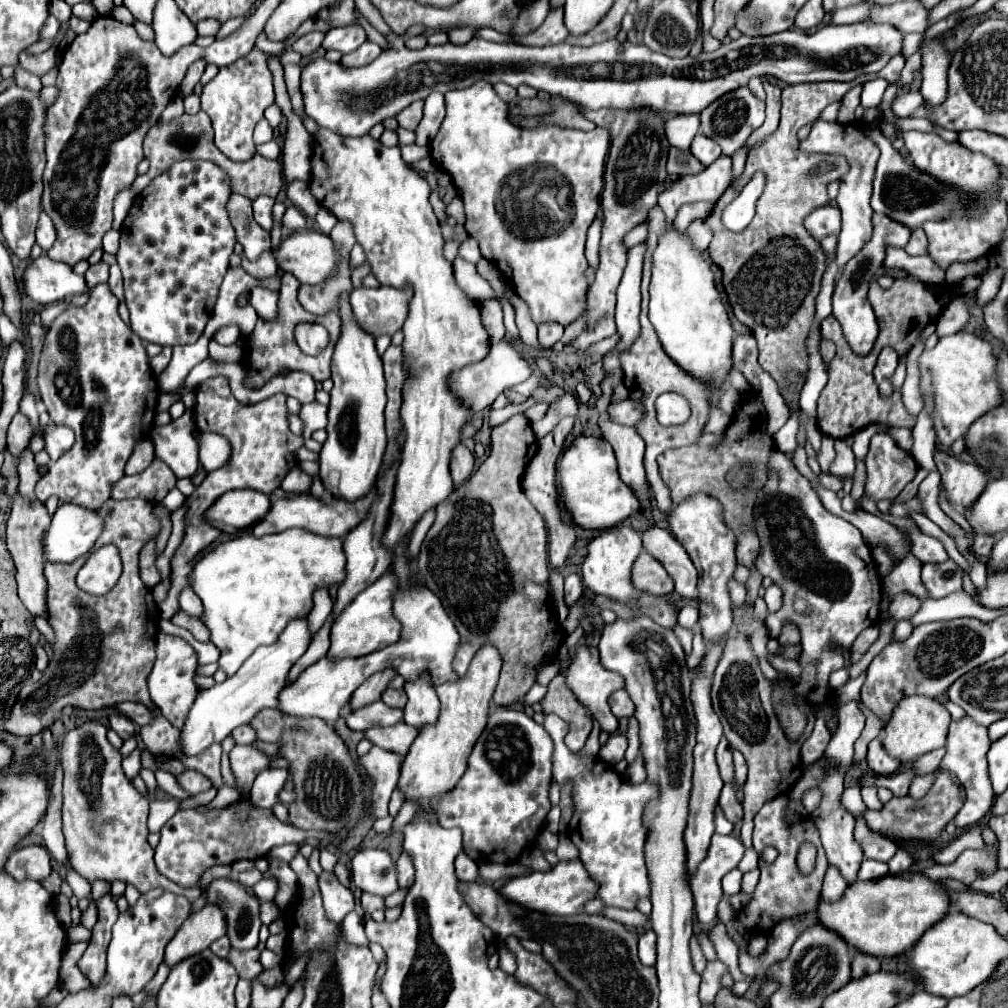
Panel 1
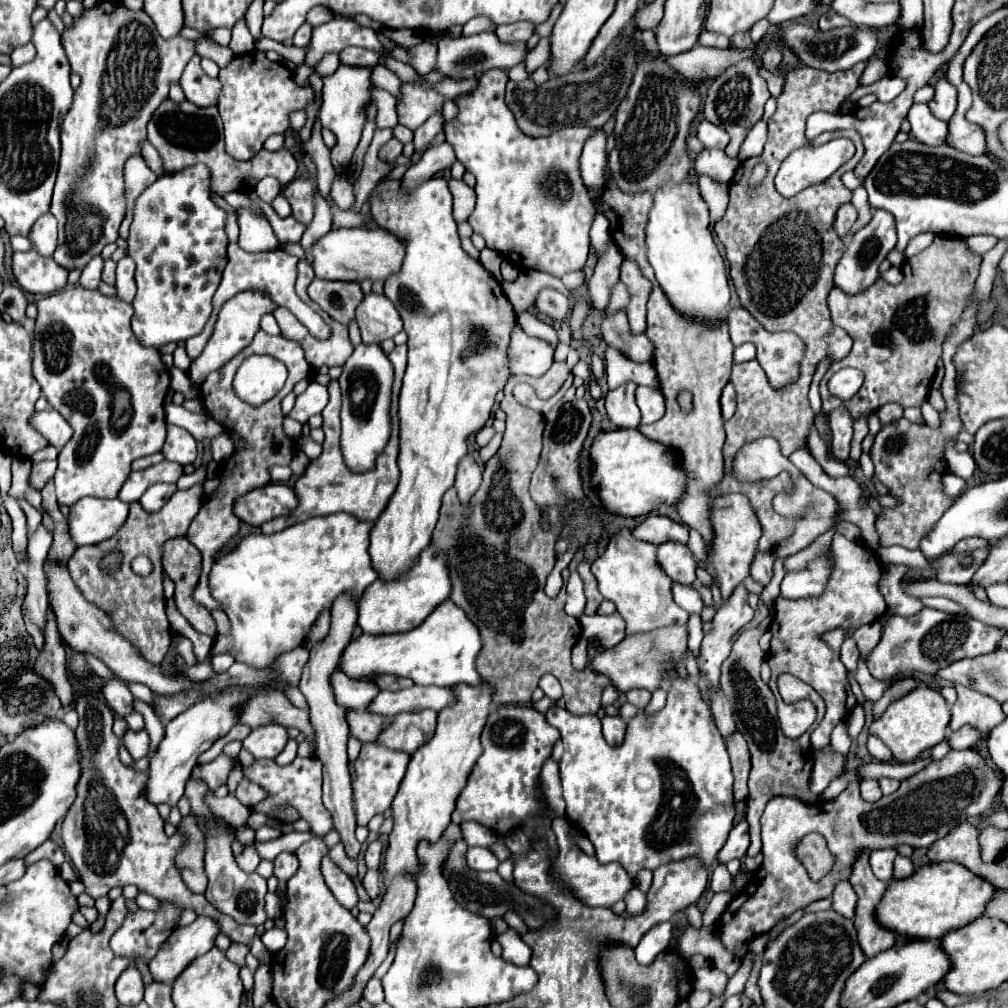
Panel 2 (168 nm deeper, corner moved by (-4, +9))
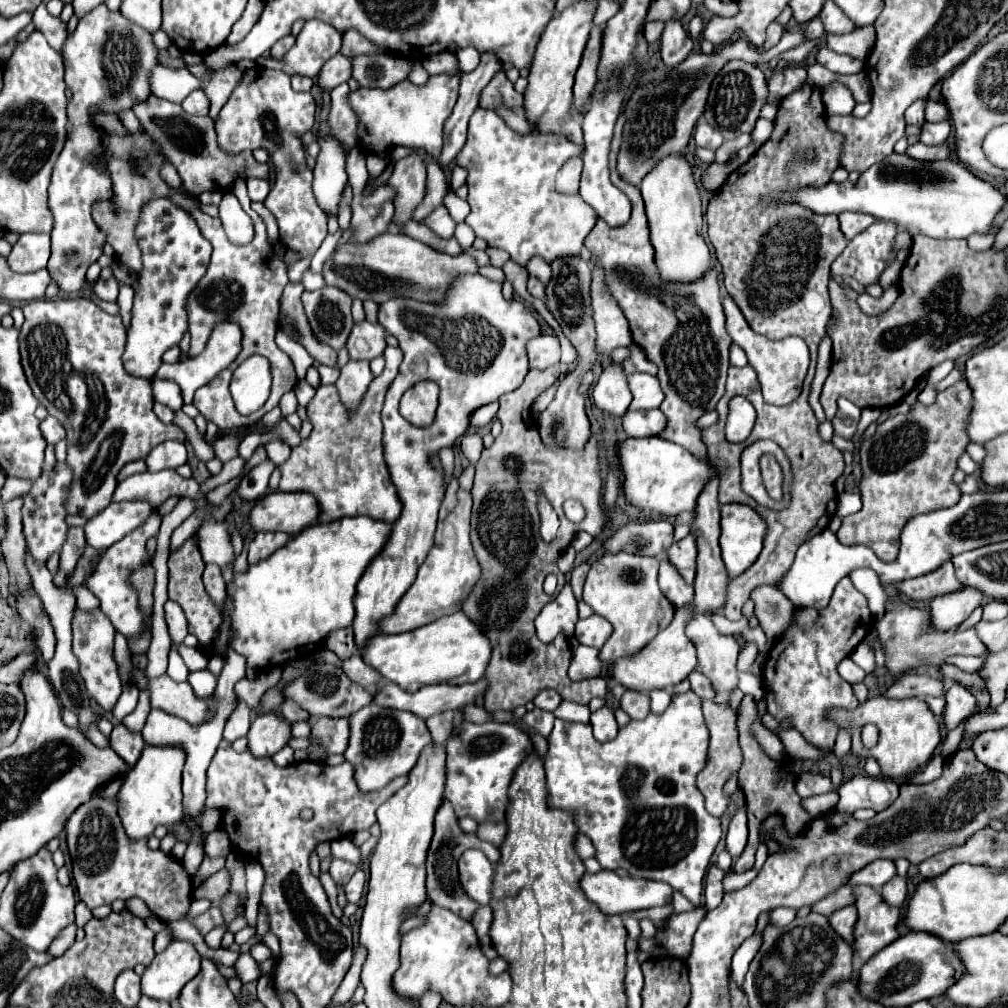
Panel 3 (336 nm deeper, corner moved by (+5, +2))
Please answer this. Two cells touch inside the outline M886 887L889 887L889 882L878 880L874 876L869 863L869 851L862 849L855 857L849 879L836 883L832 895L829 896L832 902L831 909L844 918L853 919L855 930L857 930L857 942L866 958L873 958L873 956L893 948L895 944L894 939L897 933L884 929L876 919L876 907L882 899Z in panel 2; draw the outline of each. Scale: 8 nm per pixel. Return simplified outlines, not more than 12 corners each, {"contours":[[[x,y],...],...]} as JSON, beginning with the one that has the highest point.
{"contours":[[[868,849],[855,857],[849,882],[853,922],[866,958],[894,947],[897,933],[878,924],[889,882],[878,880]],[[849,879],[836,883],[831,909],[855,916],[857,895]]]}

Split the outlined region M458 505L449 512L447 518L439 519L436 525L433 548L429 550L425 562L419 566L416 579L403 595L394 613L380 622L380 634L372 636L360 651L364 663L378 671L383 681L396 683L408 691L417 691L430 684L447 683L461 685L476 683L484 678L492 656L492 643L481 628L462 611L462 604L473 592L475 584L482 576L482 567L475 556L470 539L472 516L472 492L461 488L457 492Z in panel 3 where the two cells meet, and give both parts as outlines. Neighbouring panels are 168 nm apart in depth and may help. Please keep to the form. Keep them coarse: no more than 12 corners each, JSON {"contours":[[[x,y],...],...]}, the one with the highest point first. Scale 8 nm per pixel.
{"contours":[[[472,492],[438,520],[433,548],[383,634],[462,610],[481,579]],[[462,610],[360,651],[408,691],[484,678],[492,643]]]}

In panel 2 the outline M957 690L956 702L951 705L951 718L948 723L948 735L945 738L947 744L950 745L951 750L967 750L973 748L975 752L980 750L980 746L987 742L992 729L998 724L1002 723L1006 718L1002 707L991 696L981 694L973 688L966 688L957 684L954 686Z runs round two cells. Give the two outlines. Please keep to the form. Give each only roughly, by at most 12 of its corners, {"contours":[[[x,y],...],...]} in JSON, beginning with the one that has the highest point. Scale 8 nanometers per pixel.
{"contours":[[[957,684],[948,730],[979,732],[975,752],[1006,718],[991,696]],[[971,726],[948,730],[951,750],[971,749],[979,732]]]}

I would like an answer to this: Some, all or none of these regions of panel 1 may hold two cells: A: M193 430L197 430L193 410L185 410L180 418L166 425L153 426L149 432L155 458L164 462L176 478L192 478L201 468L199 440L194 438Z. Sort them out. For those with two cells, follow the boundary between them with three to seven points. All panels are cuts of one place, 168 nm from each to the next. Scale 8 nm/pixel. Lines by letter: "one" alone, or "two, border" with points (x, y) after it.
A: one

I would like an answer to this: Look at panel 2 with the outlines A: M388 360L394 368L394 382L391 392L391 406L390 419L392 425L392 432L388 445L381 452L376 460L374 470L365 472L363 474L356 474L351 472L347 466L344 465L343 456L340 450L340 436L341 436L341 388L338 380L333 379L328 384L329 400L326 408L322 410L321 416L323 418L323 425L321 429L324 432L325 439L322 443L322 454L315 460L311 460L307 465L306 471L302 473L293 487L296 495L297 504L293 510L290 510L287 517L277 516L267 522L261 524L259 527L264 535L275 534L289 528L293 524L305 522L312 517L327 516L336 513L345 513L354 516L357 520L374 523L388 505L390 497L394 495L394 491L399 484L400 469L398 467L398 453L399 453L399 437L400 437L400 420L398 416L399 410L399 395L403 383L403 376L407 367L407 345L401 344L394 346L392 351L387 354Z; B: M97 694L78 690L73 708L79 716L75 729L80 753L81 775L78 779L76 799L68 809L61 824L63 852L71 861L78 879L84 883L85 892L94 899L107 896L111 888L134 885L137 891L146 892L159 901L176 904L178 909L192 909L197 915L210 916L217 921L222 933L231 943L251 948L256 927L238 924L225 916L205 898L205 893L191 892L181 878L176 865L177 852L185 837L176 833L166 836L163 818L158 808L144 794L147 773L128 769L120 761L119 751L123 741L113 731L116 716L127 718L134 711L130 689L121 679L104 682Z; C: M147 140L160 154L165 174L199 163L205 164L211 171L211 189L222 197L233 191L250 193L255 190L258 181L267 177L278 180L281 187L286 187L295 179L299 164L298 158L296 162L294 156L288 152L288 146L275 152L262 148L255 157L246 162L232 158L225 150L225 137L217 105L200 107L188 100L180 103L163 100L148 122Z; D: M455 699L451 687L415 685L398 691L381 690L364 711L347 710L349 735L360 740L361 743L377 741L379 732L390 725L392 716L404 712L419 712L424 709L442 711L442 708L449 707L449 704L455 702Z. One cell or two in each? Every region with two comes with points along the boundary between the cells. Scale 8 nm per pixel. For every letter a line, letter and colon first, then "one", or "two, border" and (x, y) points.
A: one
B: two, border (99, 690), (106, 705), (116, 715)
C: one
D: two, border (365, 709), (378, 713), (390, 717)

